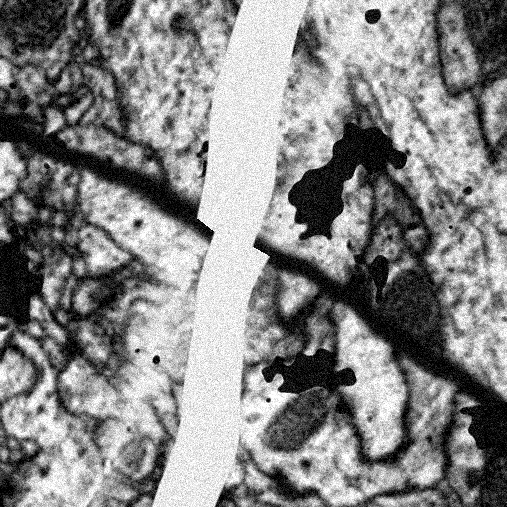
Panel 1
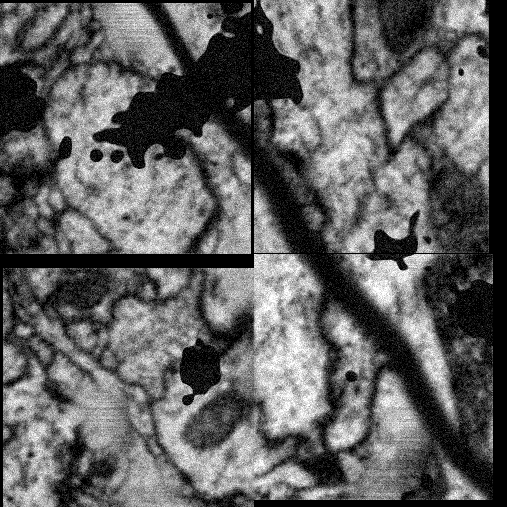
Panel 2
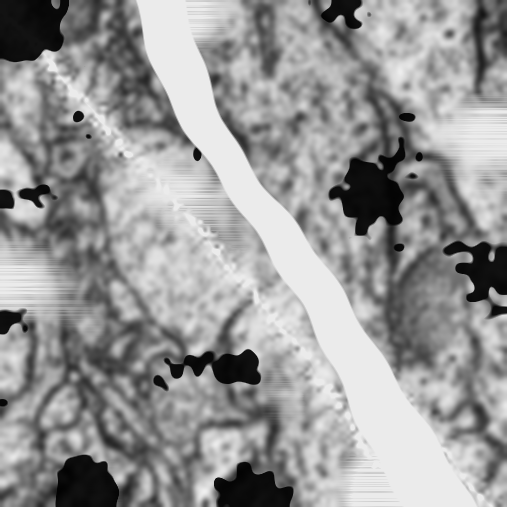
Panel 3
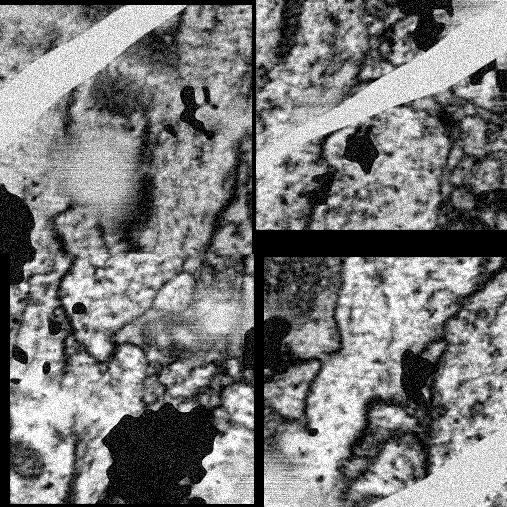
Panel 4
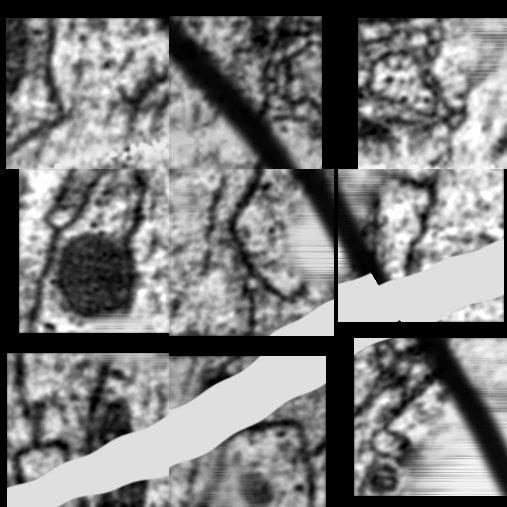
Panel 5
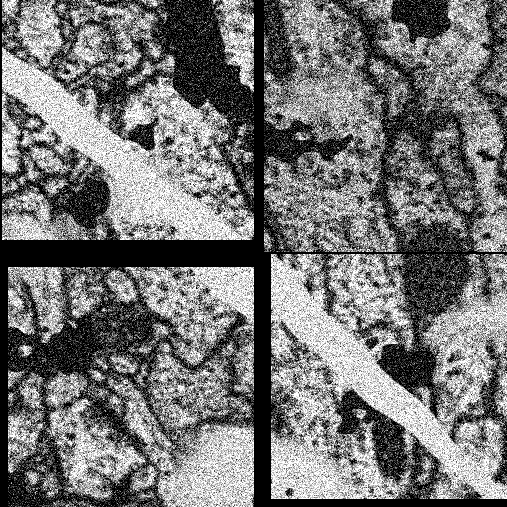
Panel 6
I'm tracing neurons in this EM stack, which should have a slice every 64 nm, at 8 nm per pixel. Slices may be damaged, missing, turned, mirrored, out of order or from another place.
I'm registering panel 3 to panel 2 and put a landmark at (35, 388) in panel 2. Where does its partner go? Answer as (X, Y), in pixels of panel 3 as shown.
(87, 435)

